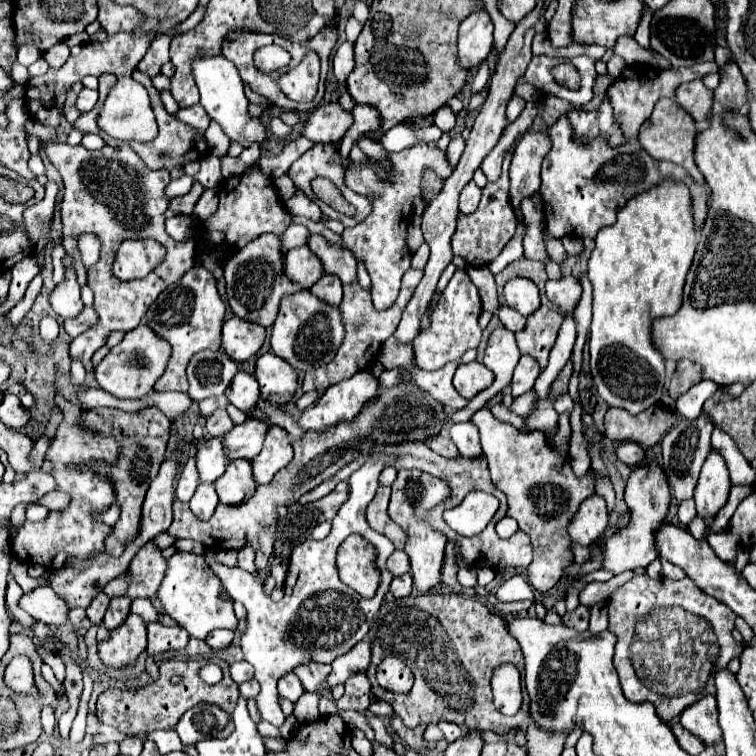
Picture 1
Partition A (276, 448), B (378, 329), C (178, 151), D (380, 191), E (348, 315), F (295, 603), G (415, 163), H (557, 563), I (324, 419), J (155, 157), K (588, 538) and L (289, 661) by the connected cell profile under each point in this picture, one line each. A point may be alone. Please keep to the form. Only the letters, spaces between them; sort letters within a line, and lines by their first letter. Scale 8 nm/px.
A
B E
C J
D G
F L
H
I
K

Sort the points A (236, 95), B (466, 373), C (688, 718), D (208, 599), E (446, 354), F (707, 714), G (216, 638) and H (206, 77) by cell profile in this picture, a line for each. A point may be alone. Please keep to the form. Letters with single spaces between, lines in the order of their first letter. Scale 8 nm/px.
A H
B
C F
D
E
G

